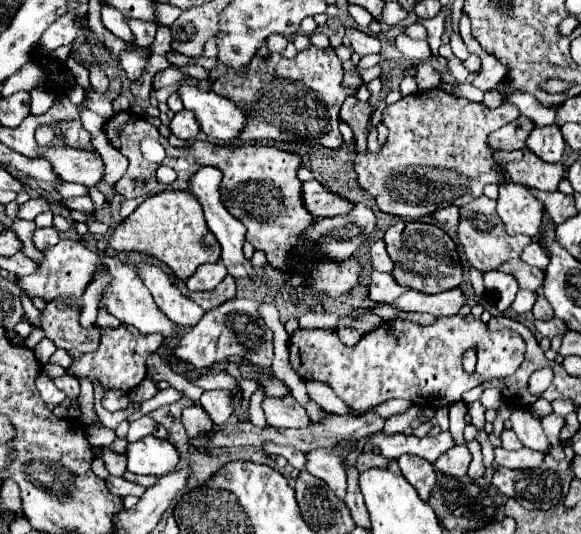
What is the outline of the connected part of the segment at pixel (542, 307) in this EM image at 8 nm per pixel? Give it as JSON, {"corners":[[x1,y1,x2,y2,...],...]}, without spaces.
{"corners":[[538,295,532,313,534,313,534,317,540,319,540,321,550,321,550,319,554,319,554,311,552,311,552,307,548,305,548,299,546,299,544,295]]}

